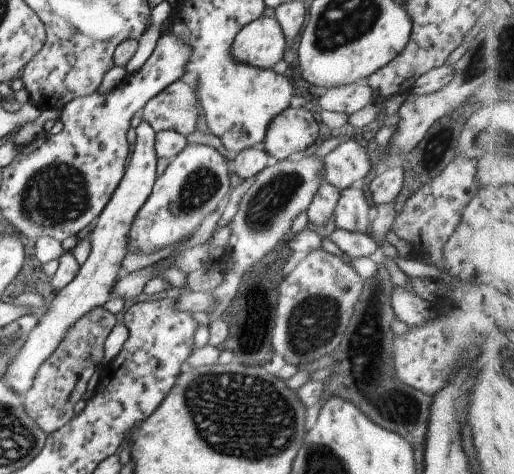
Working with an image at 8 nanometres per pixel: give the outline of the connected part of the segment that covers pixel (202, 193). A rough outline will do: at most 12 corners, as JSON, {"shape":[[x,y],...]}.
{"shape":[[187,144],[134,217],[129,253],[188,237],[230,191],[230,163]]}

